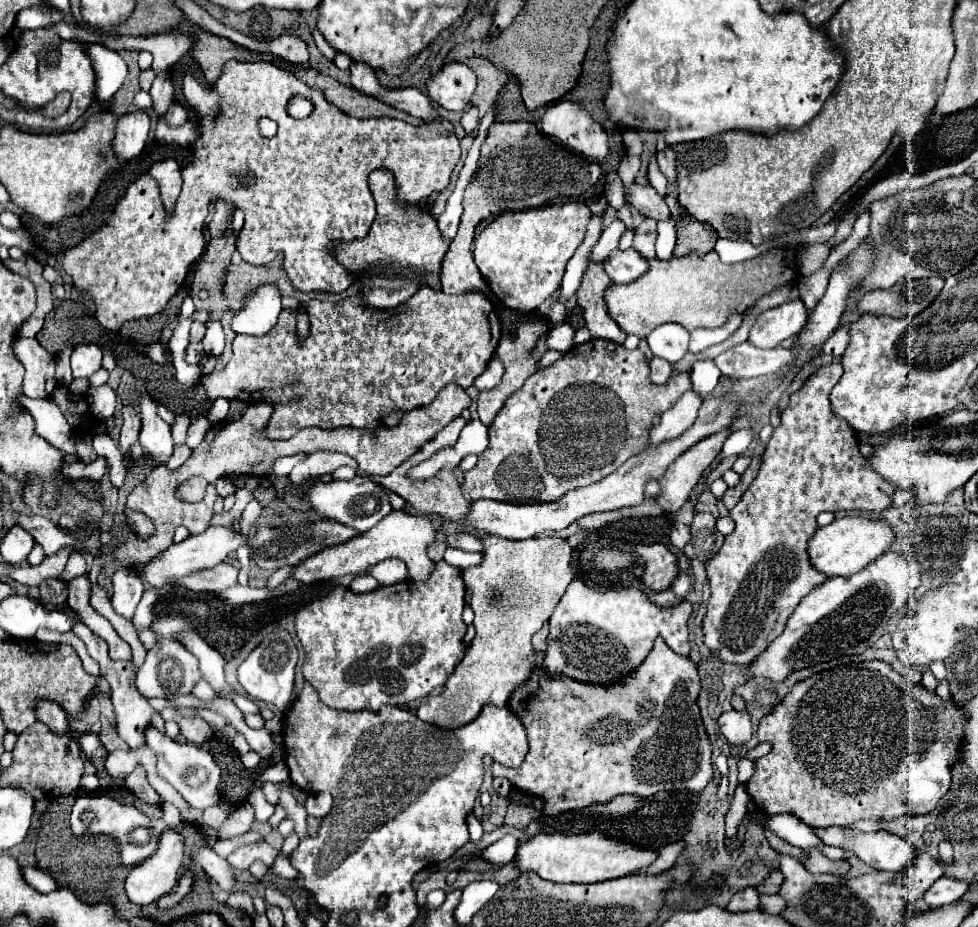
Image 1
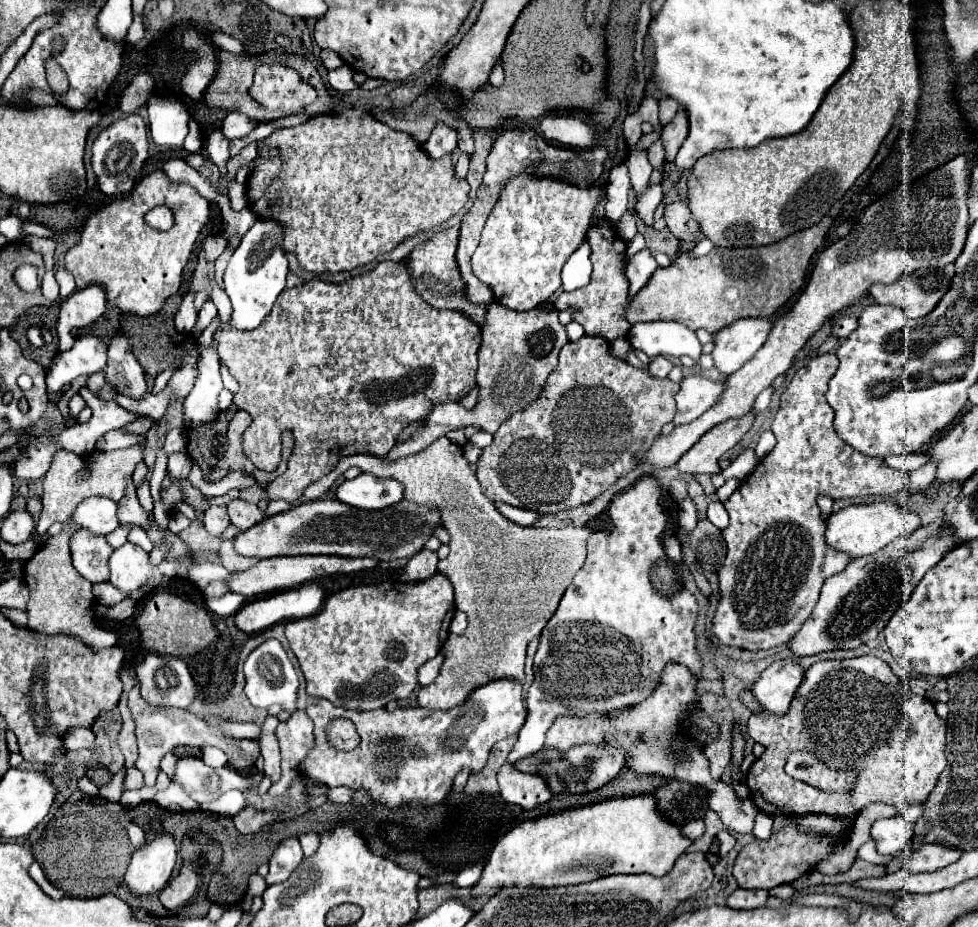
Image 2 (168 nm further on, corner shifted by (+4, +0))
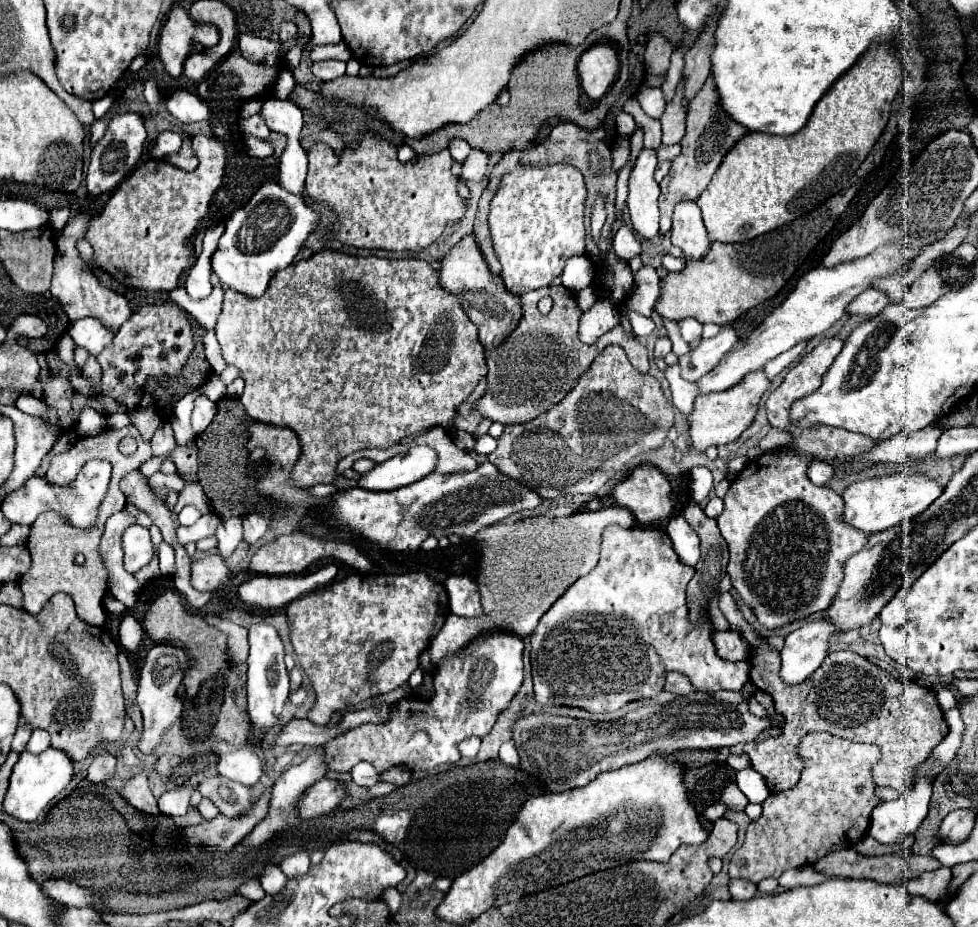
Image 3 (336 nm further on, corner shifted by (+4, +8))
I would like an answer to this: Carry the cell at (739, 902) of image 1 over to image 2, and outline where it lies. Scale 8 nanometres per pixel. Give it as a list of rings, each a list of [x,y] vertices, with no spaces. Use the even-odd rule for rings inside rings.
[[[738,888],[730,894],[728,898],[728,906],[730,908],[762,908],[766,906],[768,900],[768,892],[766,890],[746,890],[746,888]]]

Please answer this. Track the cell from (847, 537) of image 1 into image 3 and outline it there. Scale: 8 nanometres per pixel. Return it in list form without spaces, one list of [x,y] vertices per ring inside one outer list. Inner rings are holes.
[[[892,474],[884,478],[870,478],[862,482],[850,484],[844,498],[844,522],[864,534],[876,534],[888,530],[896,524],[902,524],[918,514],[922,514],[938,496],[942,494],[942,486],[926,476],[910,476],[910,474]]]

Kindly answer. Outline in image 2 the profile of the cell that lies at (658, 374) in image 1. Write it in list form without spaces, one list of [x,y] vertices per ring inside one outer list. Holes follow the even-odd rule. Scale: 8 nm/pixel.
[[[658,356],[658,358],[654,358],[654,362],[650,364],[650,374],[652,374],[654,378],[666,378],[668,372],[672,370],[672,366],[674,366],[674,364],[672,364],[668,358]]]

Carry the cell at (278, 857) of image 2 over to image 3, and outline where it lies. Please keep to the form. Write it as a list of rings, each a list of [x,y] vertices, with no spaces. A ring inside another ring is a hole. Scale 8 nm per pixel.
[[[300,850],[300,852],[296,852],[296,854],[290,854],[290,856],[282,858],[282,860],[280,860],[280,868],[282,868],[282,872],[284,872],[288,878],[306,874],[306,870],[310,868],[308,852],[306,852],[306,850]]]

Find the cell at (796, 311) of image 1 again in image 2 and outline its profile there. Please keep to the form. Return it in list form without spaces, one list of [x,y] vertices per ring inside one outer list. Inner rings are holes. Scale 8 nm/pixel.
[[[742,318],[718,330],[712,350],[714,368],[720,374],[734,374],[760,350],[770,330],[772,320],[768,318]]]

